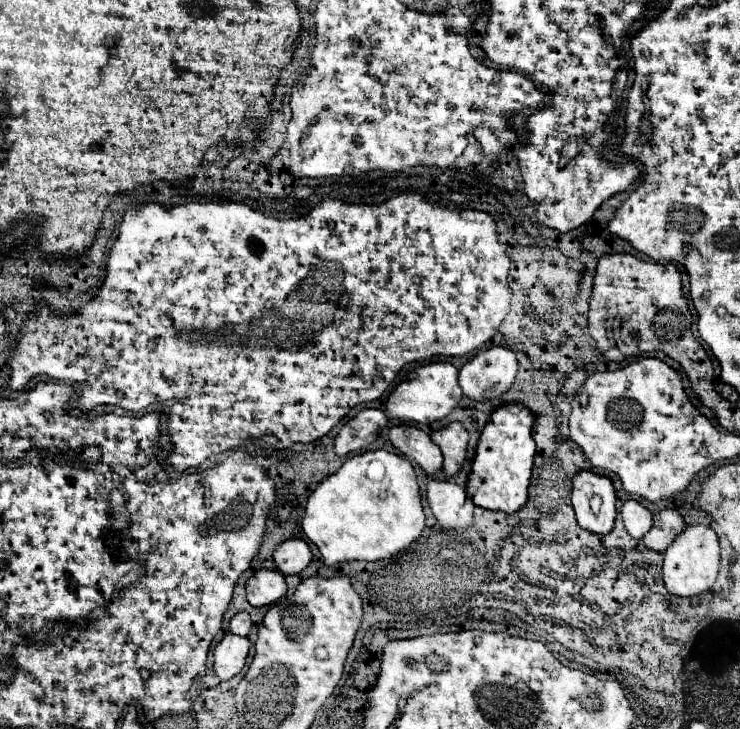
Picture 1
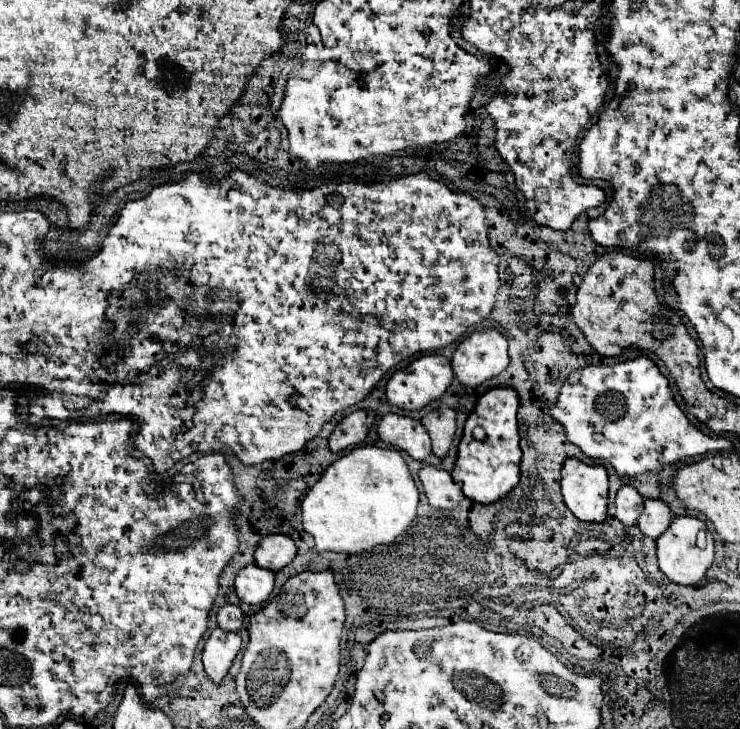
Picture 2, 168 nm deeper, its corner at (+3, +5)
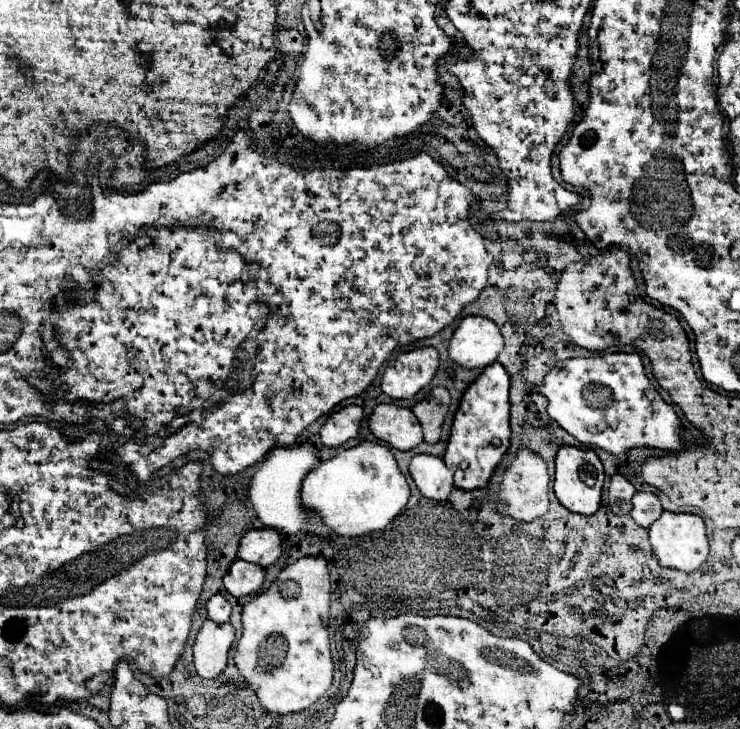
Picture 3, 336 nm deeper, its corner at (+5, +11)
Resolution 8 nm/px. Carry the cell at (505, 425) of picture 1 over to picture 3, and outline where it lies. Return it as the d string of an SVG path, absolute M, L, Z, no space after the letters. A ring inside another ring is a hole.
M500 362L490 364L482 374L464 390L454 424L450 430L448 446L444 452L444 462L454 470L454 486L462 490L474 490L488 484L494 468L500 464L502 456L510 446L510 376ZM466 462L466 468L460 468Z

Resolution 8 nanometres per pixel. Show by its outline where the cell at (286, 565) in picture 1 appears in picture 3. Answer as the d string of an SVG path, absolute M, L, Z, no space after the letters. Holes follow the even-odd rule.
M272 528L248 530L240 540L238 558L266 568L278 560L280 550L282 550L280 542L282 542L280 534Z

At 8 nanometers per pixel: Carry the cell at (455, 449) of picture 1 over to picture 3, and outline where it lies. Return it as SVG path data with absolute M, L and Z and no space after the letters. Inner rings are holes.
M430 398L430 400L418 402L412 408L412 412L416 414L416 418L422 424L424 440L430 442L430 444L438 442L440 432L442 432L442 422L444 422L444 416L448 412L448 404L446 402L440 402L438 398Z

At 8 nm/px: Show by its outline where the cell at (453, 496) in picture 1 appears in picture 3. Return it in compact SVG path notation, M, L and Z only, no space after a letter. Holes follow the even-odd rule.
M416 454L410 460L410 476L416 482L420 494L430 500L446 500L454 488L452 472L442 458L432 454Z

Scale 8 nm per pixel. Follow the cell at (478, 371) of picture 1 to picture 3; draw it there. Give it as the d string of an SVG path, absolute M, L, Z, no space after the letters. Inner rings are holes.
M464 316L454 330L448 354L464 368L486 368L496 362L500 350L504 348L504 338L498 326L486 316Z

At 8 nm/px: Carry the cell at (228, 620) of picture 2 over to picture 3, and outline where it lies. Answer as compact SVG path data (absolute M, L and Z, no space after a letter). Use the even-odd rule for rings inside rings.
M216 594L216 596L212 596L212 598L206 602L206 612L208 612L208 618L210 618L210 620L222 624L222 622L228 622L228 620L230 620L232 608L230 608L230 604L228 604L228 600L226 600L224 596Z

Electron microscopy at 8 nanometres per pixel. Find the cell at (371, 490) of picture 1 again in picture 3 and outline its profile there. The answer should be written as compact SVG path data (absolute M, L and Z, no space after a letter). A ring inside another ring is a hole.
M362 442L354 448L338 452L334 458L320 462L302 484L302 502L318 512L326 526L340 536L364 536L384 530L394 516L408 504L410 488L392 452L382 444Z

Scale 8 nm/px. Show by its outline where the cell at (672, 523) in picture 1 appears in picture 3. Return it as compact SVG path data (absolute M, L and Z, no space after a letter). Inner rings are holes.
M636 492L632 498L632 510L630 516L634 518L634 522L642 528L650 528L652 522L656 522L662 514L662 506L660 500L656 498L656 494L652 492Z

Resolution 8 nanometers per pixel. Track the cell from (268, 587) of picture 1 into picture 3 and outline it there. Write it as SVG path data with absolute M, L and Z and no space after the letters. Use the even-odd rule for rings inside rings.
M234 560L234 564L224 576L224 588L236 598L250 596L262 588L264 576L266 576L266 570L262 566Z

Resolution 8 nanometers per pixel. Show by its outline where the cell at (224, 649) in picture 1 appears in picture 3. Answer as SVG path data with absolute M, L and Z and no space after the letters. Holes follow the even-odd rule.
M204 620L194 640L194 668L202 678L216 678L226 668L228 650L234 642L234 626L230 622L216 624Z

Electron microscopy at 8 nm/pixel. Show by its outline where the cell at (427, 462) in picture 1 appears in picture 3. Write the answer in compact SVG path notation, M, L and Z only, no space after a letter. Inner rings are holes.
M378 404L368 420L368 426L378 440L388 442L396 450L412 450L424 440L418 418L410 408L402 406Z

